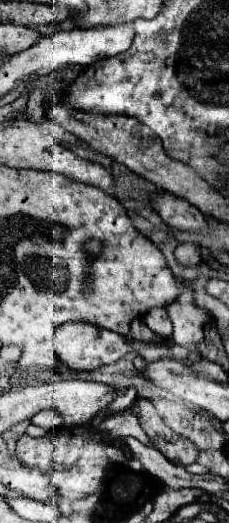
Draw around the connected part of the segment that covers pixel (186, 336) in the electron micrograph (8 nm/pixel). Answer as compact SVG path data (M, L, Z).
M182 289L180 297L166 307L168 317L174 323L174 335L172 341L196 351L196 345L202 341L202 329L204 323L210 321L210 315L206 313L206 309L198 309L194 307L192 301L188 301L188 289Z

